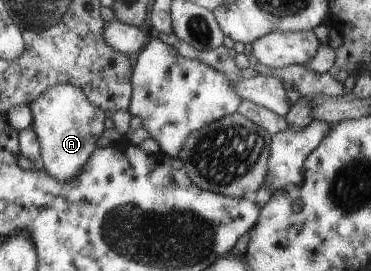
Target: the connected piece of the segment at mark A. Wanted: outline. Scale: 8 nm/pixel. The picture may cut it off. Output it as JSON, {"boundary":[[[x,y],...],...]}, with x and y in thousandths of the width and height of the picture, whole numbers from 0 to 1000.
{"boundary":[[[199,310],[140,317],[92,369],[84,387],[92,413],[86,469],[97,480],[113,539],[119,627],[162,672],[189,672],[216,649],[264,554],[259,524],[286,480],[280,399],[253,384],[226,332]]]}

